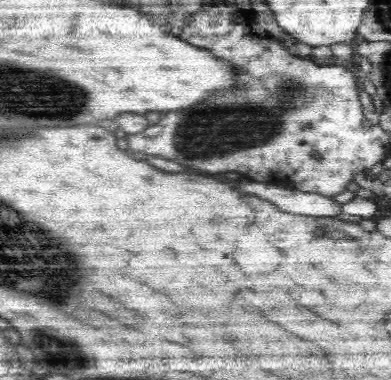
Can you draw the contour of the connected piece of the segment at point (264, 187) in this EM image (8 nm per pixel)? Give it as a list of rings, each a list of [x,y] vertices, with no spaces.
[[[250,182],[242,186],[244,192],[252,192],[274,204],[281,212],[298,216],[339,217],[345,210],[334,197],[318,192],[301,192],[293,188],[284,188],[264,182]]]

